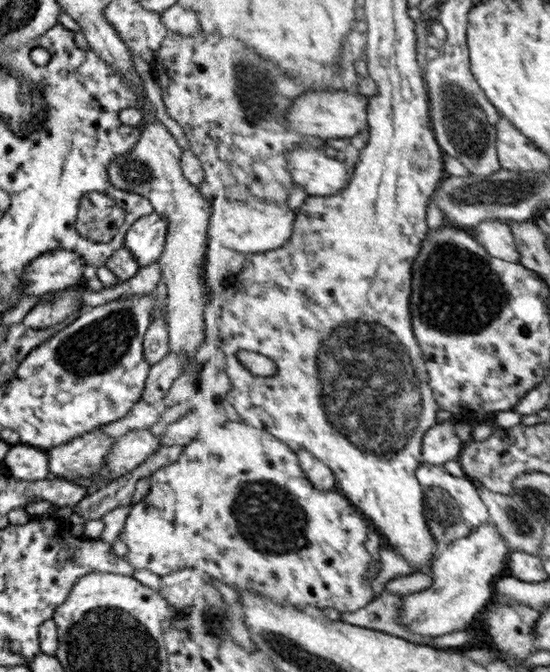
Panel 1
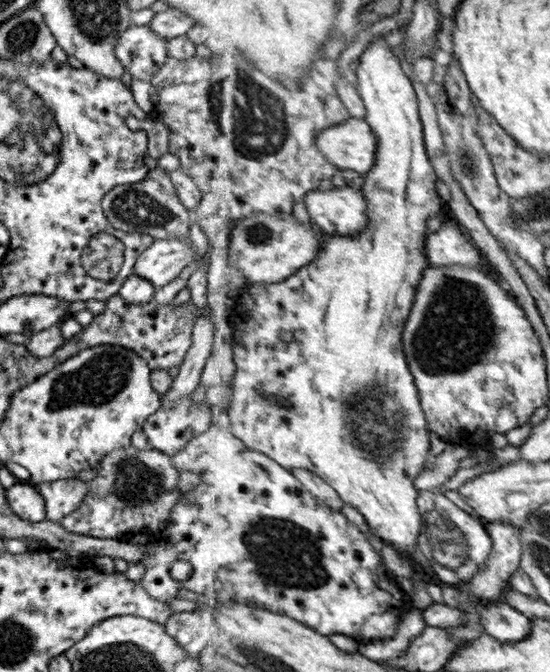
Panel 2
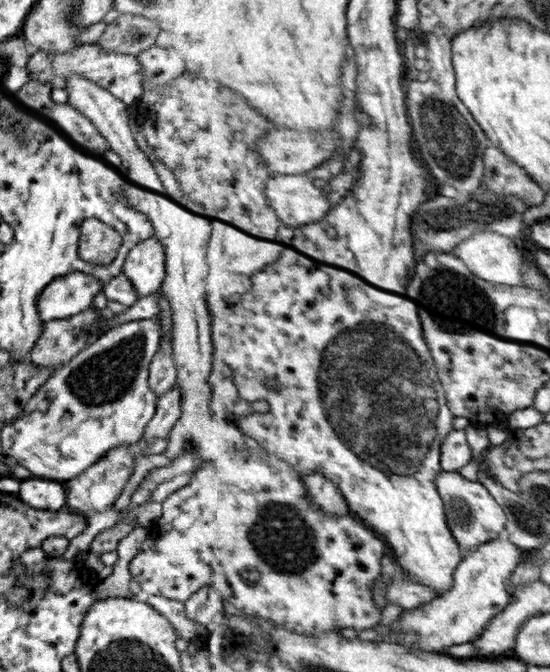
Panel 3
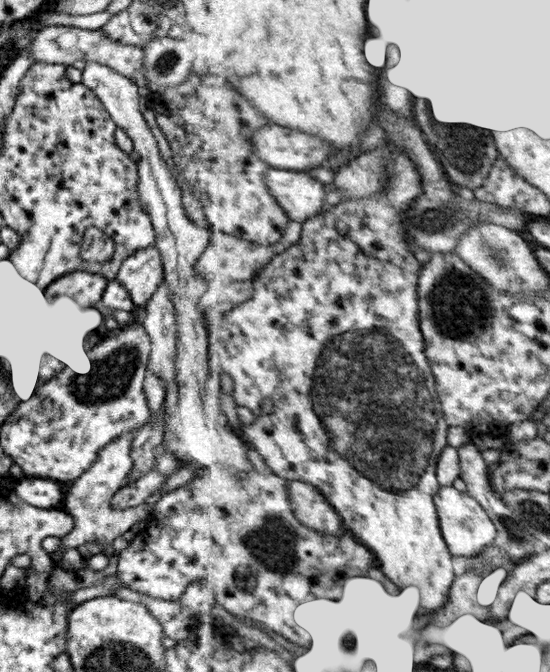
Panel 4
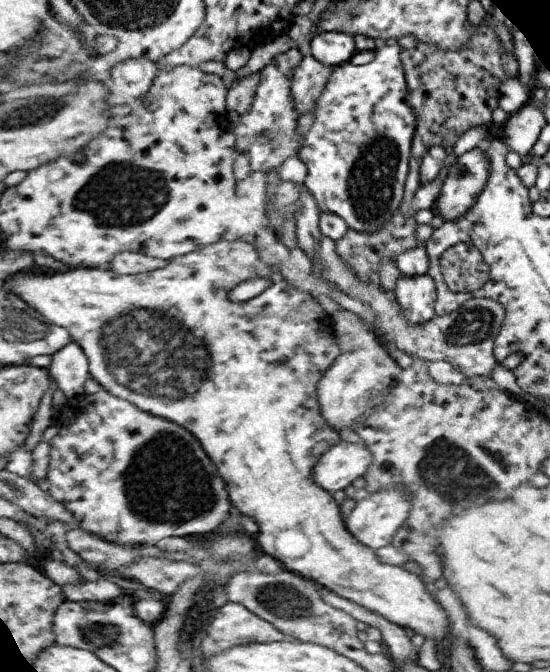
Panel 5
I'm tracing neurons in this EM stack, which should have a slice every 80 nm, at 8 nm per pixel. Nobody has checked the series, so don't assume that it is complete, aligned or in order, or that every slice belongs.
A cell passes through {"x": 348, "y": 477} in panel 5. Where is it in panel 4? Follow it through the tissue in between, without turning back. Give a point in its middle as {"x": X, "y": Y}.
{"x": 301, "y": 195}

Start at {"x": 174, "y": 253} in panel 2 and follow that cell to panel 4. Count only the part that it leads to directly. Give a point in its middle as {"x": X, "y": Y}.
{"x": 142, "y": 274}

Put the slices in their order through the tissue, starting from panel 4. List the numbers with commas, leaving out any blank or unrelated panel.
4, 3, 1, 5, 2

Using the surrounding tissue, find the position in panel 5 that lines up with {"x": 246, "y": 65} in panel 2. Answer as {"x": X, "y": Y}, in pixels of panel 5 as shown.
{"x": 503, "y": 503}

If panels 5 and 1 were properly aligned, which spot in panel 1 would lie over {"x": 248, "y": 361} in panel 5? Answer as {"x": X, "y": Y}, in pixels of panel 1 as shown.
{"x": 312, "y": 315}

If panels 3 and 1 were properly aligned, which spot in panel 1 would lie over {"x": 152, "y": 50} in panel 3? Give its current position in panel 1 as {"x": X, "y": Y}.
{"x": 172, "y": 12}

